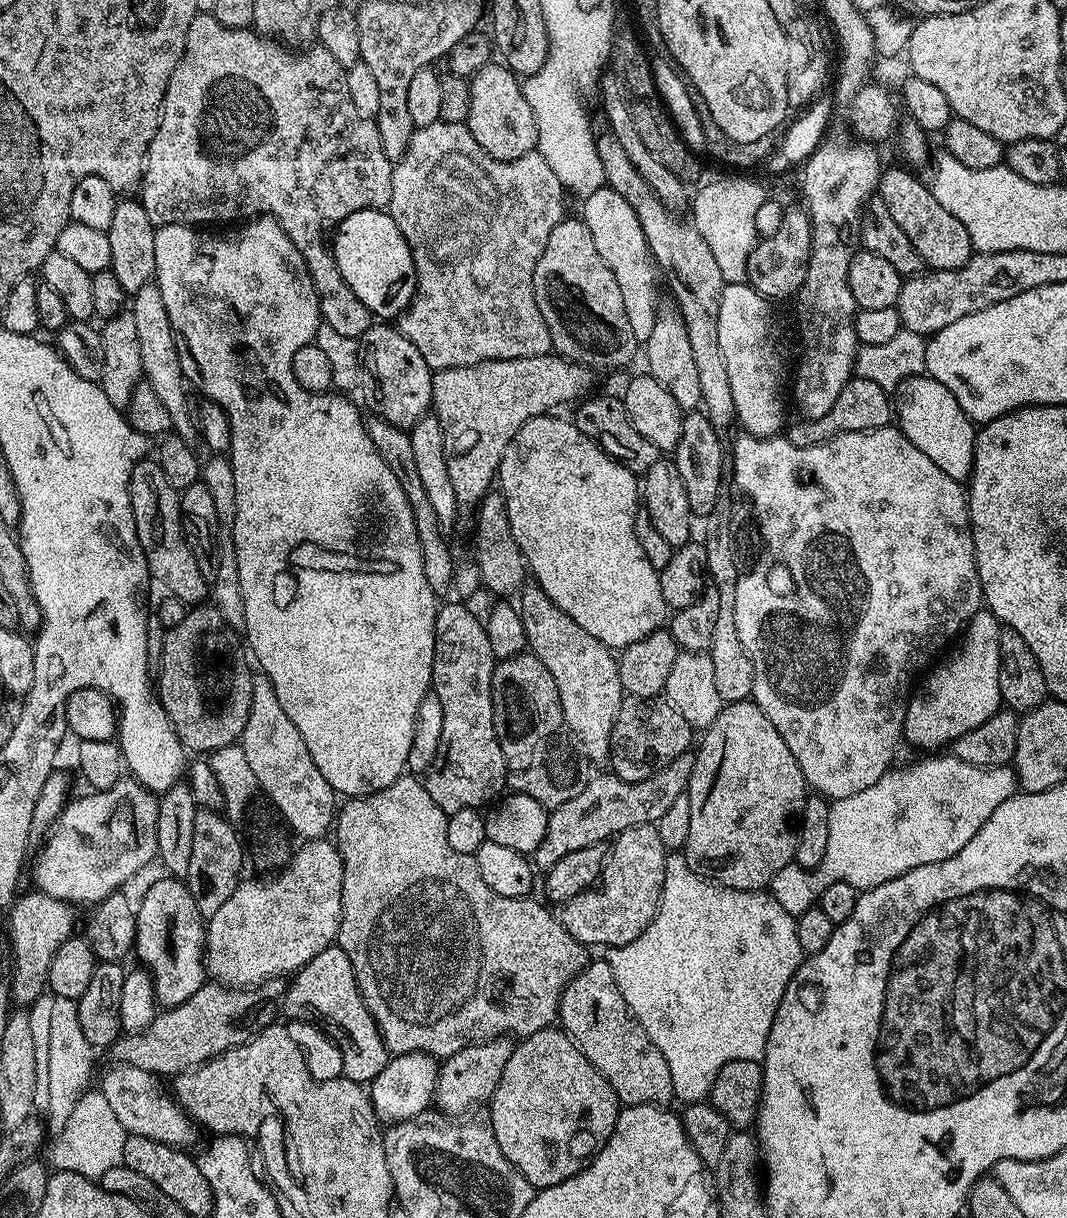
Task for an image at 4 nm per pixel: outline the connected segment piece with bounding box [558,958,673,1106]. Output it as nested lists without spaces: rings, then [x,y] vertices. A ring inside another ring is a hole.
[[[607,959],[595,960],[585,964],[584,969],[564,987],[564,993],[560,996],[559,1027],[571,1038],[574,1046],[578,1046],[580,1053],[599,1070],[602,1078],[610,1082],[621,1105],[667,1105],[667,1100],[673,1099],[670,1066],[666,1066],[666,1058],[662,1058],[662,1050],[658,1050],[658,1046],[650,1042],[646,1030],[642,1030],[642,1026],[626,1006],[622,998],[622,990],[618,990],[618,982],[614,982],[614,974],[610,970]]]

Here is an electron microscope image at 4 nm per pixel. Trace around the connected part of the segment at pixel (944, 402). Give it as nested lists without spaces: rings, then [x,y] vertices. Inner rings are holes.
[[[927,374],[904,379],[894,389],[894,416],[903,435],[926,458],[950,478],[967,481],[972,472],[977,429],[946,386]]]

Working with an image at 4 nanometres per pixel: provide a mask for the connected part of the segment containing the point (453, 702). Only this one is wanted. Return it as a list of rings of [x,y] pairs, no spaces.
[[[441,603],[436,609],[436,641],[431,691],[436,693],[438,702],[442,702],[442,742],[438,746],[438,754],[434,758],[432,767],[428,769],[422,780],[430,798],[434,798],[440,809],[449,814],[467,808],[491,805],[505,791],[509,773],[502,758],[502,746],[498,746],[498,738],[494,730],[492,675],[498,661],[490,650],[490,638],[484,629],[484,620],[476,617],[467,608],[469,607],[467,603],[453,603]]]

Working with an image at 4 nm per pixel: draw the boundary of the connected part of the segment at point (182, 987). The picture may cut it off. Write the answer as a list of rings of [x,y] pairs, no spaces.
[[[168,874],[162,875],[161,880],[156,880],[144,892],[144,897],[141,898],[140,904],[136,908],[136,946],[134,956],[137,956],[139,963],[143,965],[146,971],[152,976],[152,985],[156,991],[156,1002],[161,1009],[173,1008],[182,1002],[186,1002],[186,998],[190,998],[190,994],[194,994],[203,984],[206,983],[206,920],[200,915],[198,906],[194,902],[194,898],[190,894],[187,883],[183,879],[175,879]]]

